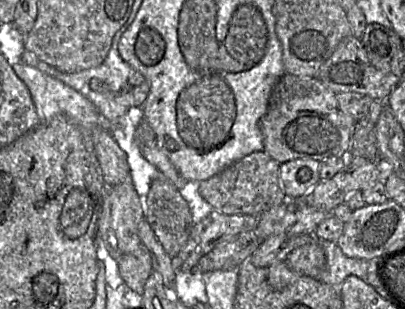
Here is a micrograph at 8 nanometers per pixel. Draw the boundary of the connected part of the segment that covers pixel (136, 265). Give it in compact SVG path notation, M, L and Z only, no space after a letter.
M142 245L119 260L120 277L135 293L143 292L144 285L152 271L150 254Z

